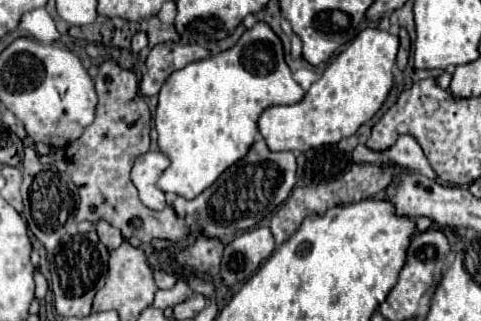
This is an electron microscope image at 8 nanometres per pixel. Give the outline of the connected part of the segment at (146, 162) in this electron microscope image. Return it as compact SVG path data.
M147 152L135 160L131 180L139 190L139 198L151 210L163 210L167 206L165 194L157 188L157 180L167 170L169 158L163 152Z

